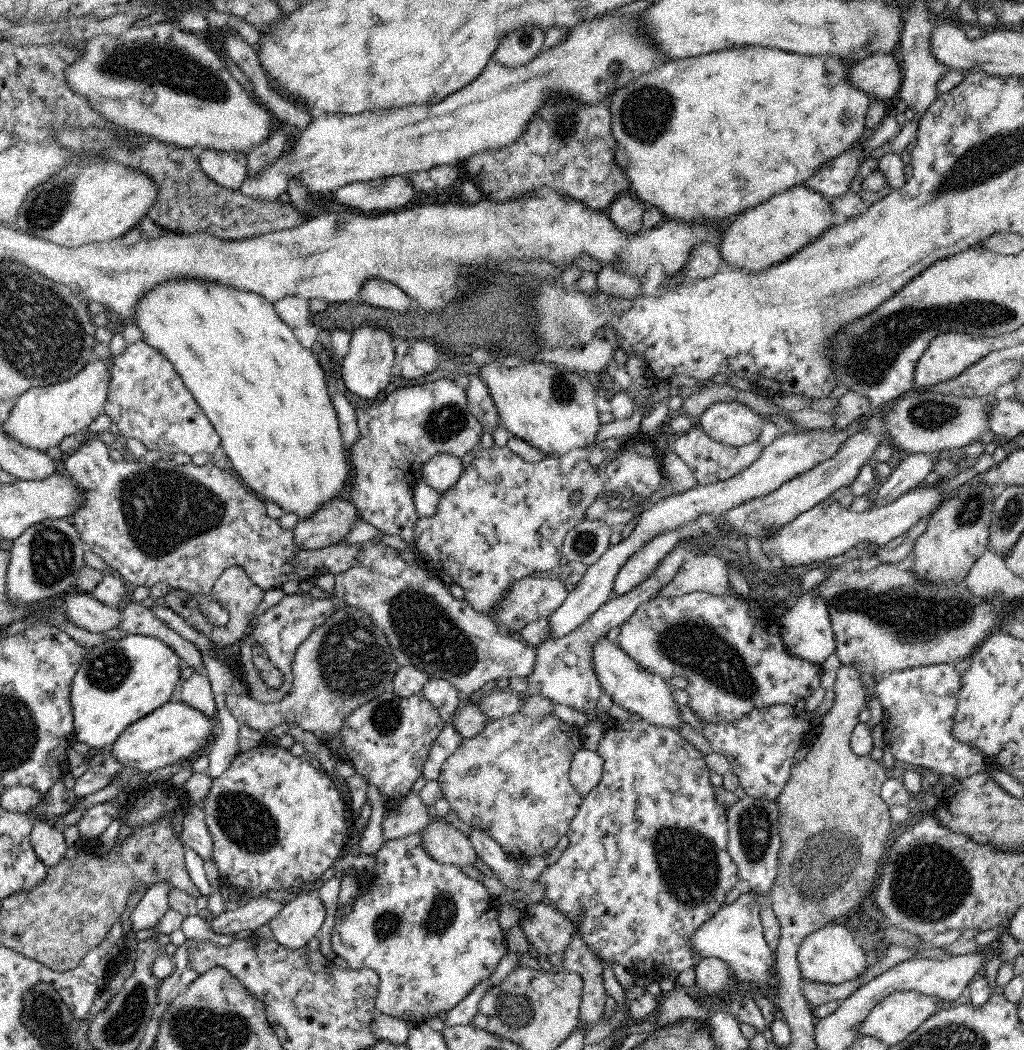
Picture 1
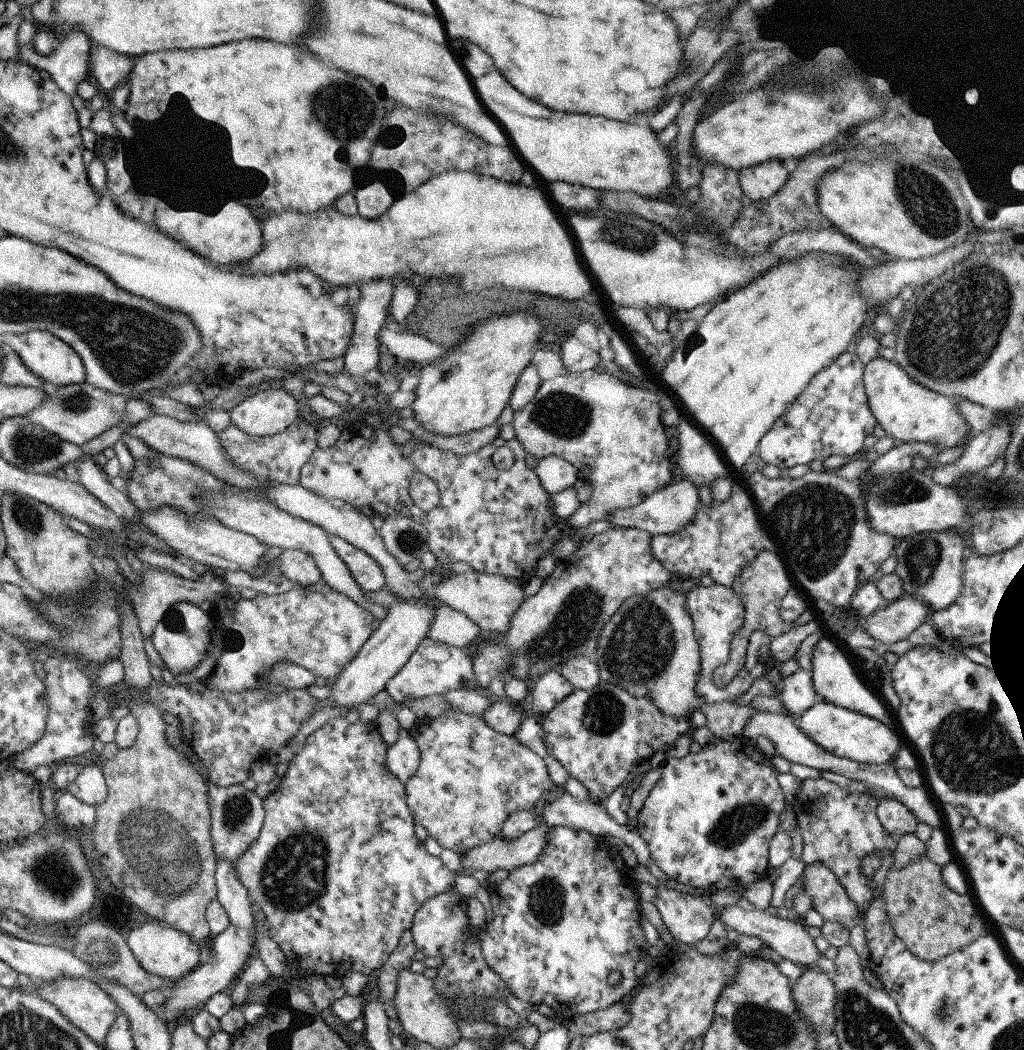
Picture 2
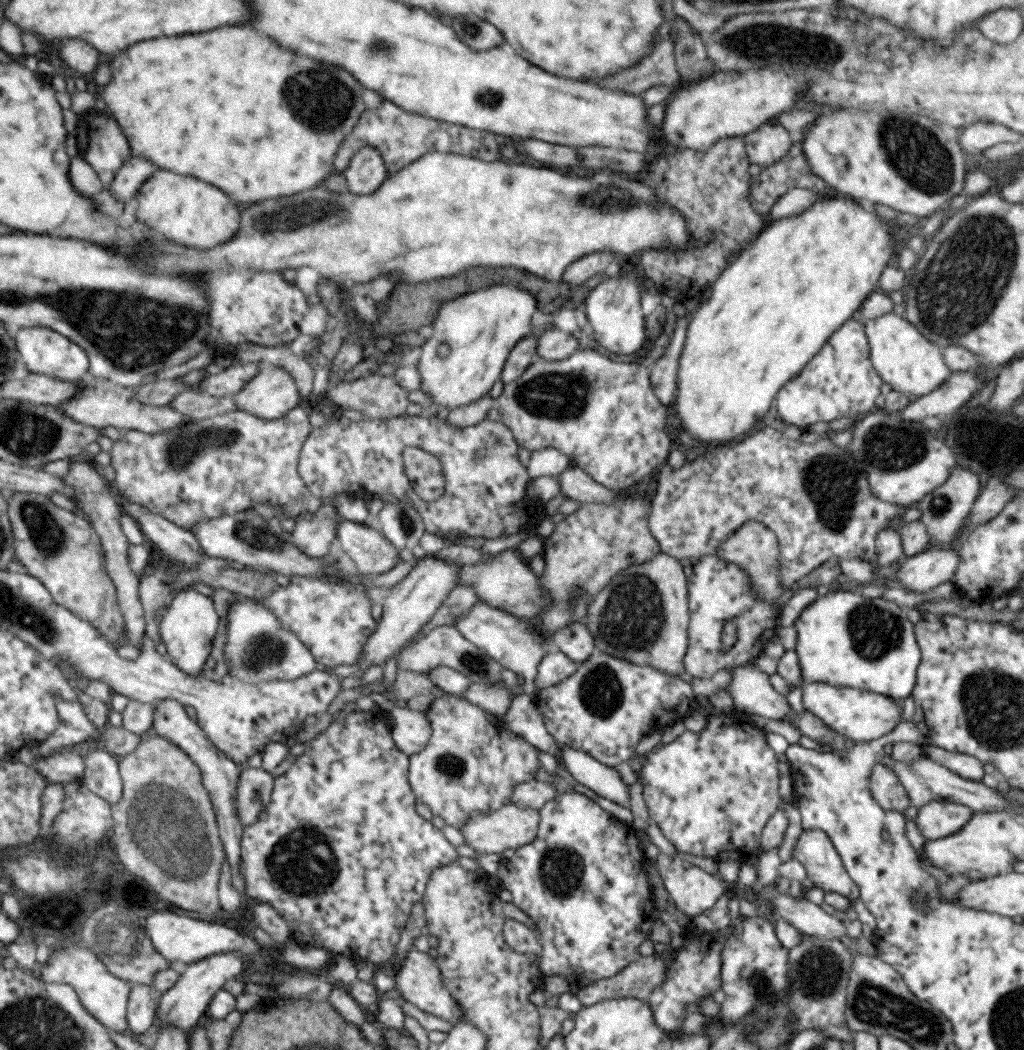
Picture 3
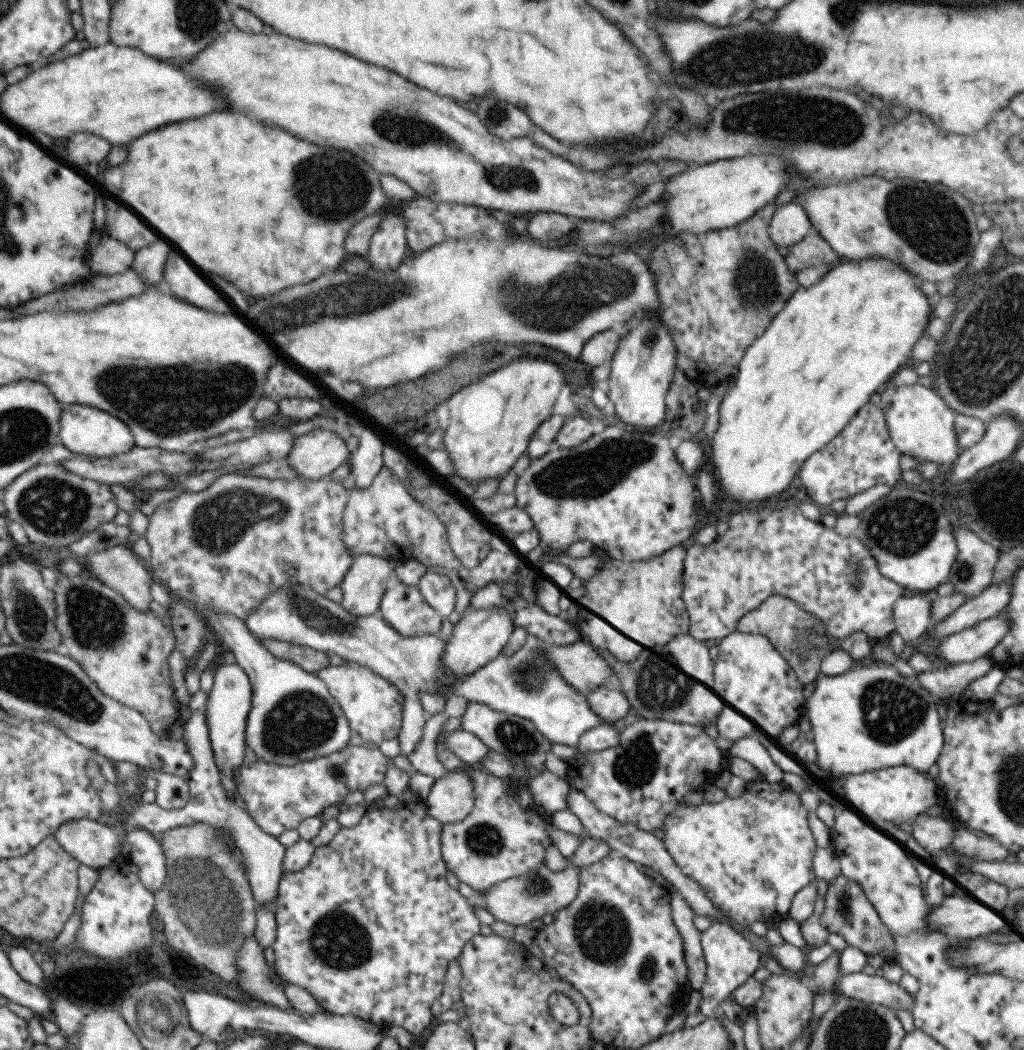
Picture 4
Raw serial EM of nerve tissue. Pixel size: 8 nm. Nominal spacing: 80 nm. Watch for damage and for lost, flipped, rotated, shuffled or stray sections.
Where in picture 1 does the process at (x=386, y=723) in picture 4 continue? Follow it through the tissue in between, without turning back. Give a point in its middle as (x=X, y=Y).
(x=731, y=650)

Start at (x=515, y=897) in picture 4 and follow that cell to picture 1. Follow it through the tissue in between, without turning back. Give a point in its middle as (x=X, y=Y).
(x=445, y=843)

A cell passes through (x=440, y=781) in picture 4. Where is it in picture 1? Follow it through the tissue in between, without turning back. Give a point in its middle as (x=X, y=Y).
(x=587, y=770)

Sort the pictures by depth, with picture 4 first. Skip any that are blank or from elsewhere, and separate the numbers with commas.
4, 3, 2, 1

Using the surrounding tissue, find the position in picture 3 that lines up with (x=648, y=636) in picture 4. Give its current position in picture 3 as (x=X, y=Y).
(x=621, y=557)

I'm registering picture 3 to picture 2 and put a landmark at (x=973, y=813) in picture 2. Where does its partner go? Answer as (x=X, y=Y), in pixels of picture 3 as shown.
(x=1000, y=765)

